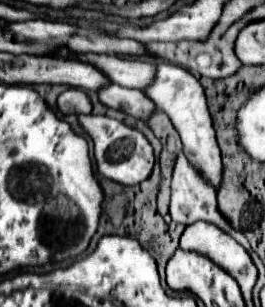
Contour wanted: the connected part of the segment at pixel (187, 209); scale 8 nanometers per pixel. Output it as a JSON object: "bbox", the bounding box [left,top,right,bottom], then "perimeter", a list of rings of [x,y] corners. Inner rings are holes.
{"bbox":[170,153,248,249],"perimeter":[[[178,153],[176,157],[176,165],[174,165],[174,171],[172,171],[172,195],[170,195],[170,215],[172,215],[172,221],[176,223],[182,223],[182,225],[190,225],[194,221],[210,221],[214,225],[218,225],[224,233],[236,237],[236,241],[240,241],[240,245],[244,249],[248,249],[248,239],[246,235],[242,235],[240,231],[234,231],[230,227],[230,223],[220,215],[218,207],[216,207],[216,189],[204,179],[204,175],[186,159],[184,153]]]}

